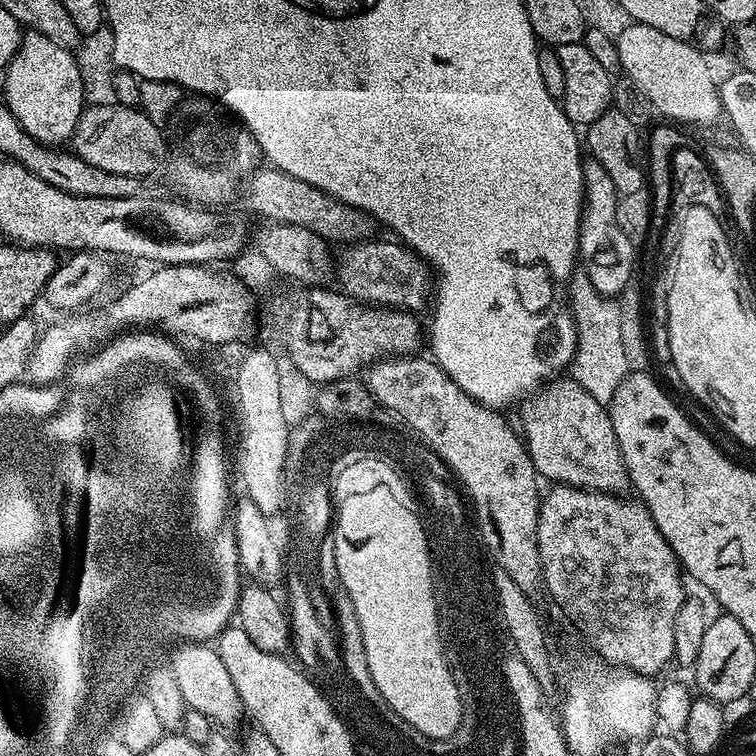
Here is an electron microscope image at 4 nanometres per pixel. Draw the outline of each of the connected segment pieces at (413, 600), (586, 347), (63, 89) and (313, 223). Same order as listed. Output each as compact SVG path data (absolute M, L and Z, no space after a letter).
M372 492L372 496L356 496L342 505L333 548L340 583L348 591L357 611L374 686L378 686L382 698L413 733L434 741L446 740L460 729L462 690L460 694L457 677L441 660L440 652L436 652L436 619L432 617L432 600L428 600L428 560L424 560L424 540L420 540L424 532L421 517L415 511L392 500L388 492Z
M582 270L573 273L568 283L568 296L576 332L575 358L570 365L571 377L599 402L611 403L614 391L630 371L630 359L625 354L620 331L621 305L611 297L598 294L589 276Z
M29 31L23 42L20 43L18 54L14 54L8 67L3 69L2 76L4 76L3 103L7 104L8 109L14 114L14 118L18 118L22 130L26 130L26 134L30 134L30 138L34 138L39 144L67 145L71 141L80 116L86 107L82 74L79 73L77 57L69 49L58 46L58 42L50 42L50 38Z
M271 166L261 167L247 181L243 192L249 210L254 215L261 216L259 219L264 222L276 221L290 226L305 227L307 230L312 230L314 234L320 235L327 242L341 240L339 243L344 246L363 242L373 235L372 217L346 206L341 200L335 200L333 196L327 196L322 190L293 176L287 176L286 173Z

